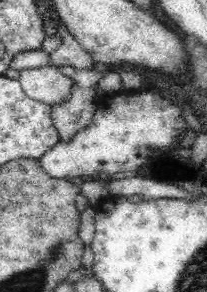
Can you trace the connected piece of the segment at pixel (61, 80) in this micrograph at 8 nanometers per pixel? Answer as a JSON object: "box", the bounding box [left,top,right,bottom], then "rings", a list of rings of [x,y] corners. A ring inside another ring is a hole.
{"box":[18,63,72,107],"rings":[[[50,63],[37,69],[22,69],[18,80],[27,97],[51,107],[65,103],[71,97],[72,78]]]}

